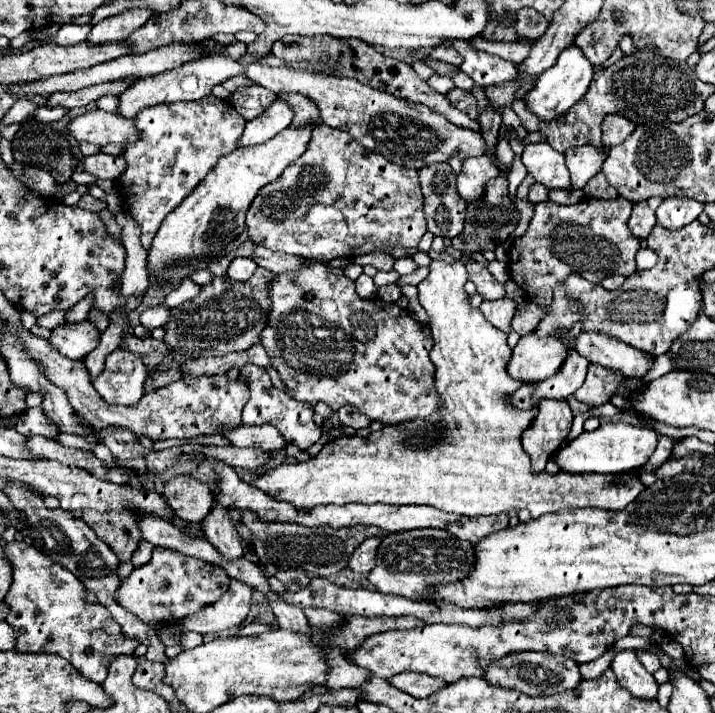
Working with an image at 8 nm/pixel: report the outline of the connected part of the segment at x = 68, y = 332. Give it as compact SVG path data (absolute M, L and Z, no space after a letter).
M87 321L65 323L51 331L49 343L69 359L83 359L99 345L99 331Z

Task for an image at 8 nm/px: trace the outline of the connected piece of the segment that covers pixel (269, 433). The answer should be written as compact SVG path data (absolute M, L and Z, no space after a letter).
M259 425L259 427L235 427L221 431L229 439L229 445L233 447L257 447L263 451L273 451L273 449L283 449L287 441L279 437L279 431L273 425Z

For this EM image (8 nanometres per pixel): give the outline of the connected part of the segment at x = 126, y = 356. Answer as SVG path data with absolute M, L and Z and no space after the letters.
M115 349L107 355L105 371L93 381L97 393L111 405L137 405L145 393L147 367L129 351Z

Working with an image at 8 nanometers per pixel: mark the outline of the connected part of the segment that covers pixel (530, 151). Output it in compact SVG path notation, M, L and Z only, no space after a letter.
M529 143L523 151L523 165L527 173L543 183L547 189L565 187L569 189L569 169L565 165L565 155L557 153L547 143Z

